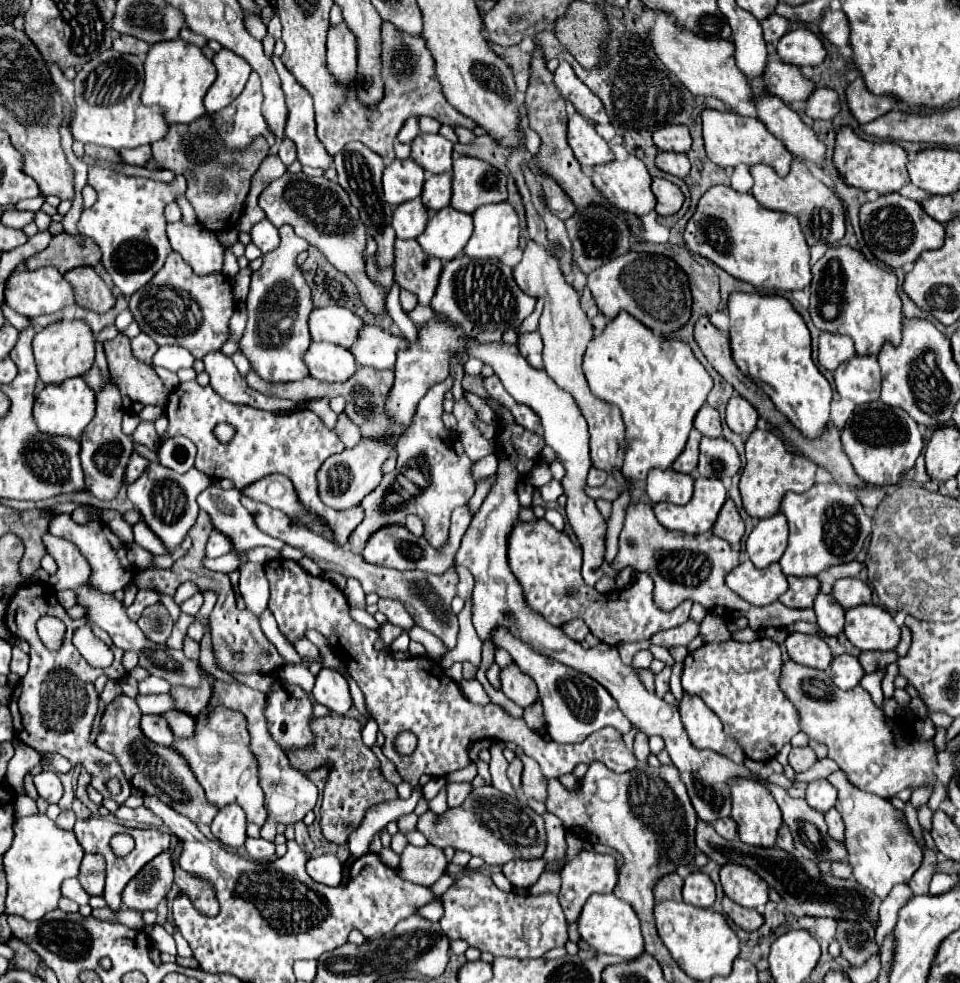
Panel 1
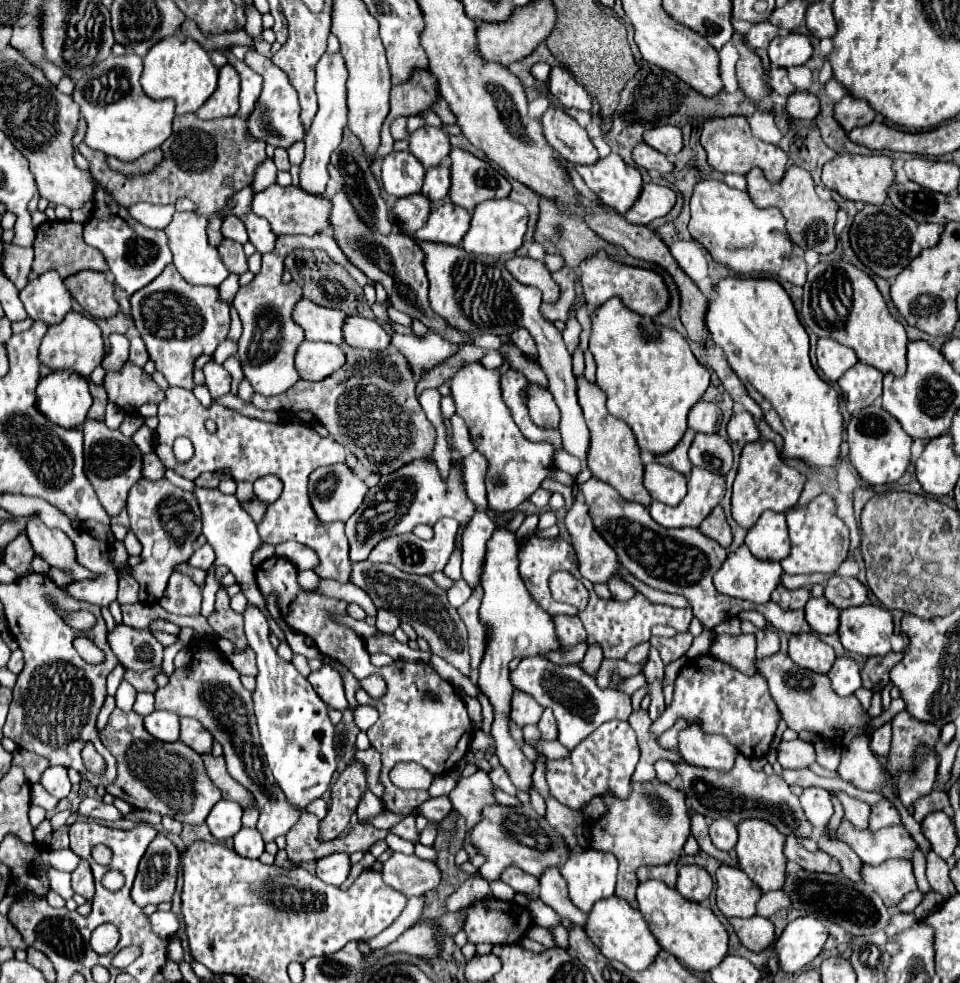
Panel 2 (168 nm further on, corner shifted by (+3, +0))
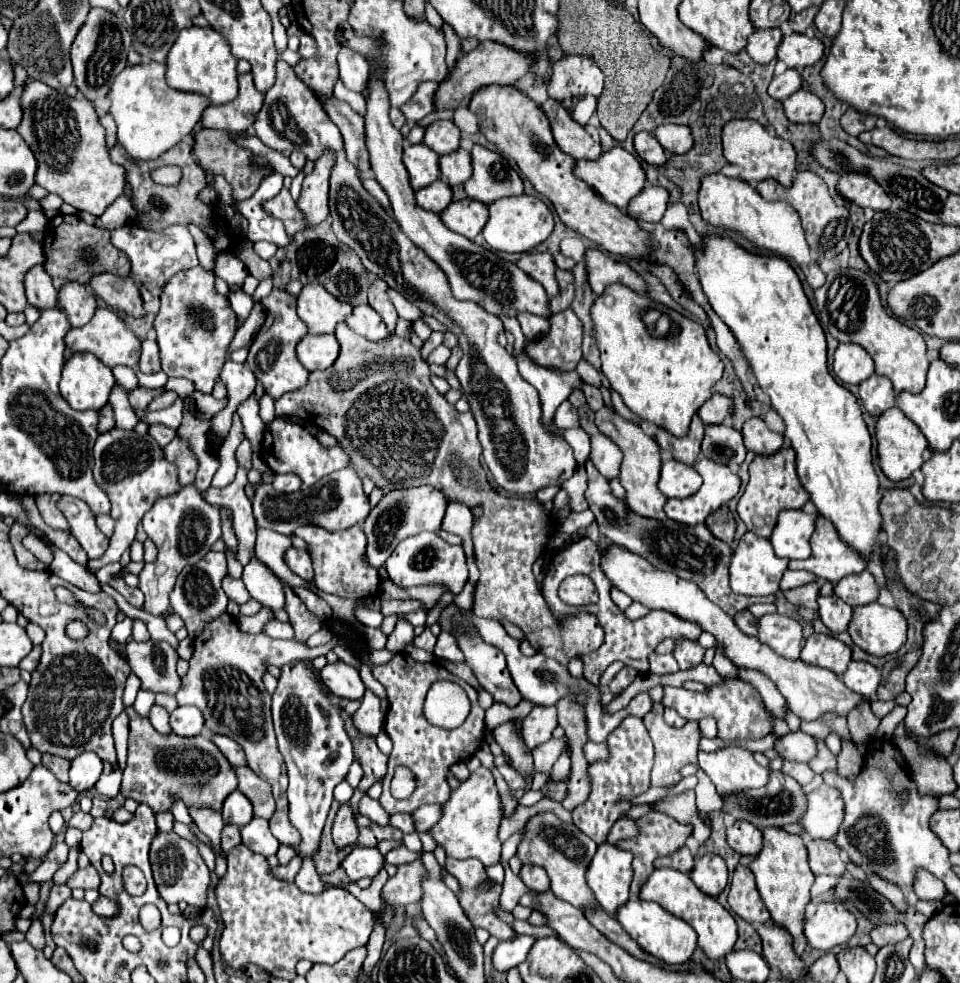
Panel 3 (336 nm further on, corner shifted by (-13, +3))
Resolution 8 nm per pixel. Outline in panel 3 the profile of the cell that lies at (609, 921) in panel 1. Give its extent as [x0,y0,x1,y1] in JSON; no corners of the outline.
[616,900,696,964]

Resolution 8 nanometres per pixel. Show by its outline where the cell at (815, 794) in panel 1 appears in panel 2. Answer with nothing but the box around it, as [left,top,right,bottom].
[800,787,834,827]

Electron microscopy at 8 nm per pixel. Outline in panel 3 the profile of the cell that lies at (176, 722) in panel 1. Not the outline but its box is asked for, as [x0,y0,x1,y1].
[212,736,246,766]

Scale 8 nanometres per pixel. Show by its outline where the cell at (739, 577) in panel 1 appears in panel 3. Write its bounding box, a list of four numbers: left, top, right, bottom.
[730,532,788,596]

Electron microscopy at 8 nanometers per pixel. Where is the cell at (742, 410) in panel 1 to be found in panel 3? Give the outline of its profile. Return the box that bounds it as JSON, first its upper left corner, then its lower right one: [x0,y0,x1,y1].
[742,418,784,456]

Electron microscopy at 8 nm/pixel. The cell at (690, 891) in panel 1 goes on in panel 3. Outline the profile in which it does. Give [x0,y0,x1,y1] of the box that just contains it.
[692,854,726,898]

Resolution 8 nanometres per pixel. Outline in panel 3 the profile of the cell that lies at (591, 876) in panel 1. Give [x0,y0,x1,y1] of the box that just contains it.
[588,844,632,916]

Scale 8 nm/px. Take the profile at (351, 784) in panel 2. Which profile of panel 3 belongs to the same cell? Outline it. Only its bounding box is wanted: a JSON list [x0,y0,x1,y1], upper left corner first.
[332,804,358,848]

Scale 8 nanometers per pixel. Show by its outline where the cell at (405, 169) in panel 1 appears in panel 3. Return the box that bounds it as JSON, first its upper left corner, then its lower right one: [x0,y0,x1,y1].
[402,144,440,190]

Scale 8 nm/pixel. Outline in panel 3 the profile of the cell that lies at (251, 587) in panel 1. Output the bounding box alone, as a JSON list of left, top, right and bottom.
[272,662,354,860]

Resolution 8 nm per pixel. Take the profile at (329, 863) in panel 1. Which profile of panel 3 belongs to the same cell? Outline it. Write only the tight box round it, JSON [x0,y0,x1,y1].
[342,846,384,882]

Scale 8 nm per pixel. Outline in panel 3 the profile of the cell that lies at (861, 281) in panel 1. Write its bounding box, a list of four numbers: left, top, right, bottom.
[814,268,930,394]

